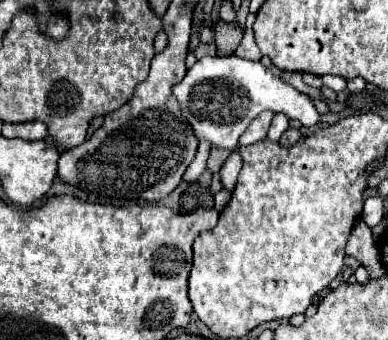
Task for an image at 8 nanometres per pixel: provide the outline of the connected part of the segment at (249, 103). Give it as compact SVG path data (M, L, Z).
M203 57L185 75L185 79L173 89L187 121L191 123L197 139L207 139L215 147L237 149L241 133L249 123L265 109L273 113L285 113L289 119L299 119L303 125L313 127L319 121L319 111L313 101L299 93L295 87L275 77L261 63L241 57Z

